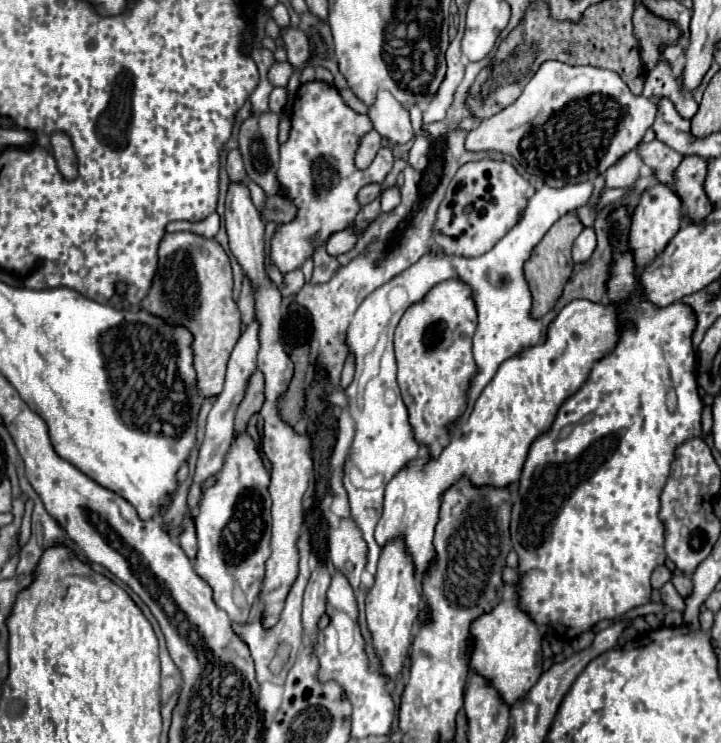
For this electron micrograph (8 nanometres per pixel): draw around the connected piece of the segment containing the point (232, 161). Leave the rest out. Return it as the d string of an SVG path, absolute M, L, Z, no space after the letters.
M230 150L228 152L226 170L230 174L230 180L234 180L234 182L240 182L240 180L246 178L246 172L244 172L244 166L242 166L242 156L240 156L238 150Z

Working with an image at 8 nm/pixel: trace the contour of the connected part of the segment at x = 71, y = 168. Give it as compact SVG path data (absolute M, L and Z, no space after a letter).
M54 132L50 136L50 144L52 144L52 152L58 162L60 172L66 178L76 178L76 154L74 154L70 136L64 132Z

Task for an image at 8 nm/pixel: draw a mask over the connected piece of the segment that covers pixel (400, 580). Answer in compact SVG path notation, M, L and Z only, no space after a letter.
M394 540L386 548L382 548L376 582L366 594L366 622L372 634L372 646L380 660L380 672L390 680L396 680L404 668L404 660L412 644L412 626L418 620L420 610L422 600L414 578L412 560L408 558L408 554L404 554L404 544L400 540Z

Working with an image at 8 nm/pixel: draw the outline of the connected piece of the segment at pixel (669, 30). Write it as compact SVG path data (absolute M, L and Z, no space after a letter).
M644 6L634 8L632 24L634 24L634 36L638 42L638 52L644 72L650 72L660 58L660 50L680 40L680 30L674 22L648 14Z

